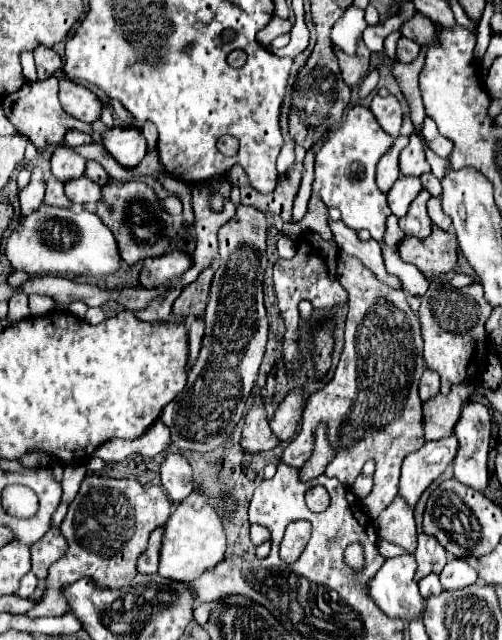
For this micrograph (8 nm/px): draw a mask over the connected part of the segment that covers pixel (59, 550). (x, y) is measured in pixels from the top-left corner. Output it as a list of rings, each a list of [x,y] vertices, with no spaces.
[[[59,526],[51,528],[45,534],[45,540],[41,540],[41,544],[33,544],[31,546],[31,571],[37,574],[39,578],[39,586],[45,586],[47,574],[49,574],[49,566],[53,562],[57,562],[61,556],[65,556],[67,552],[67,540],[61,534]]]

